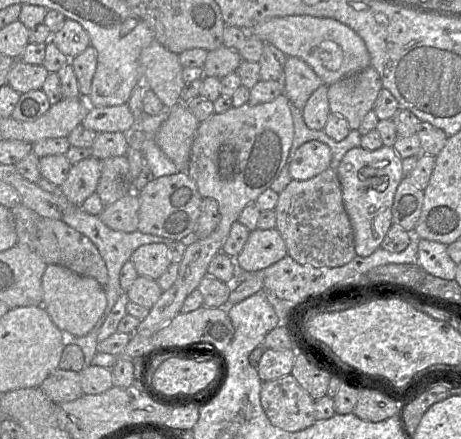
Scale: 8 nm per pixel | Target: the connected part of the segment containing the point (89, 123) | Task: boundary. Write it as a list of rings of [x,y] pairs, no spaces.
[[[128,104],[114,106],[92,106],[81,125],[98,133],[131,131],[135,123]]]

